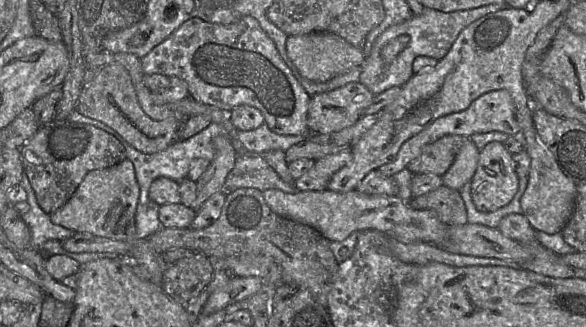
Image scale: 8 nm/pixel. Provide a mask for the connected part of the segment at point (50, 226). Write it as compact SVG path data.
M23 172L19 185L26 191L26 202L30 207L29 211L20 216L30 229L30 248L39 250L43 256L44 254L46 256L55 254L67 255L78 261L81 265L100 258L115 258L118 255L101 252L75 253L64 249L60 241L72 237L75 232L54 224L50 219L50 215L40 208L25 172Z

